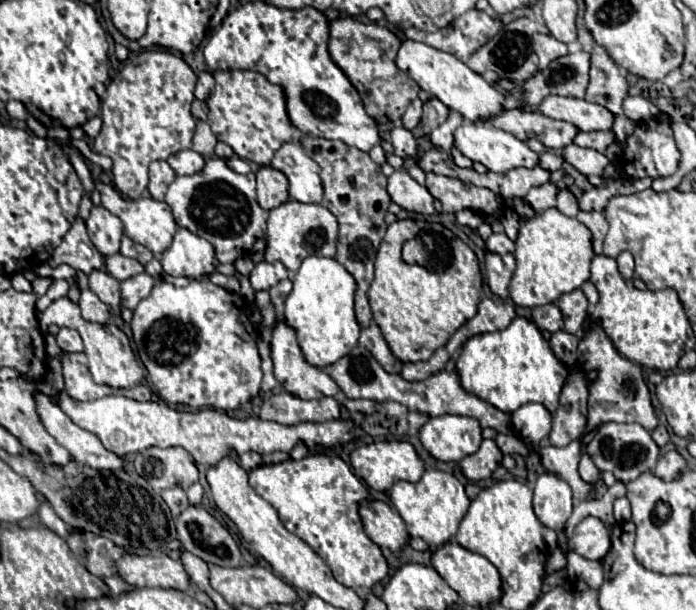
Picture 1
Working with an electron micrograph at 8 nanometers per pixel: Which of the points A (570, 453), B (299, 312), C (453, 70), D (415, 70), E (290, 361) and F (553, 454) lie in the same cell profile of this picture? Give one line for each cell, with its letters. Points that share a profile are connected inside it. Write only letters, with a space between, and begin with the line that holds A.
A F
B
C D
E

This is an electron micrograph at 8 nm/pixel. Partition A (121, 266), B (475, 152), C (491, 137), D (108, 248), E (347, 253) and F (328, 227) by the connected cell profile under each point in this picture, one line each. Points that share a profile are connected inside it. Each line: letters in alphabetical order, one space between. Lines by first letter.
A
B C
D
E
F

